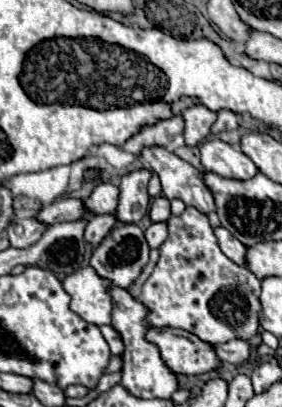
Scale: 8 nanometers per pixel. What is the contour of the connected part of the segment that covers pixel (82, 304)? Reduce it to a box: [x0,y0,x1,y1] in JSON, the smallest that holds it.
[65,267,111,325]

